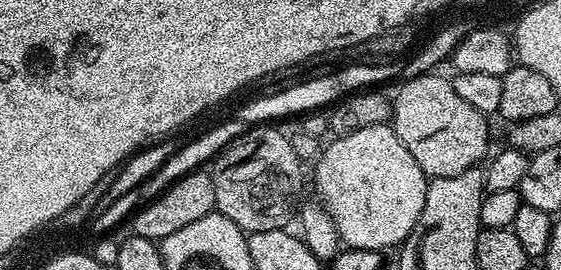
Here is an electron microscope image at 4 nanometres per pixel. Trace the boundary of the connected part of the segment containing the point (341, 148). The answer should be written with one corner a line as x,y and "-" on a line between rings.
389,123
368,126
364,130
356,130
347,136
331,139
331,144
321,149
320,155
313,165
314,188
318,191
317,199
322,207
330,212
339,232
341,243
346,248
363,248
364,250
387,250
401,245
402,241
414,232
416,222
420,218
420,210
424,210
426,185
428,177
420,170
416,158
408,154
404,142
396,138
393,127

